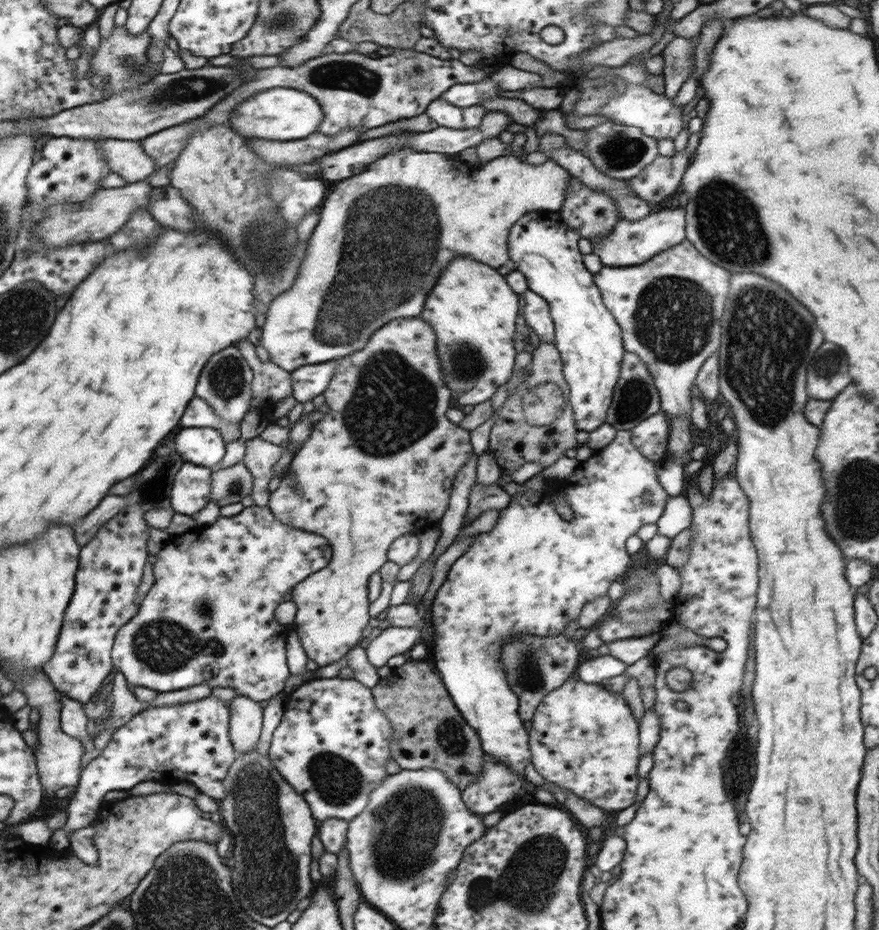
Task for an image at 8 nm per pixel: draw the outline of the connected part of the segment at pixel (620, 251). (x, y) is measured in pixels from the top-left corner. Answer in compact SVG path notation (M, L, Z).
M674 205L656 213L651 212L640 220L628 220L621 217L607 236L596 236L590 239L592 253L599 256L603 266L624 267L642 264L660 252L686 240L685 216L686 209Z

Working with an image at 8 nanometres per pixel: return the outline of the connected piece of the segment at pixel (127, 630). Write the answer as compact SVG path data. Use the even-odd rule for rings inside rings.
M254 505L250 506L250 508L244 508L236 516L220 517L209 527L196 528L186 534L174 537L156 556L157 560L152 564L155 578L153 586L142 601L142 606L140 606L137 614L124 627L118 629L115 636L114 662L124 675L127 683L133 684L135 687L144 686L144 688L156 690L158 693L181 691L194 685L207 684L211 689L214 686L233 688L237 694L250 697L256 702L271 699L278 692L283 692L286 680L291 675L287 666L285 647L281 643L288 629L278 623L278 620L274 617L274 610L278 608L279 604L284 602L284 596L288 592L290 593L290 590L297 586L301 580L314 574L314 572L318 572L318 570L322 570L322 568L326 568L330 564L332 547L330 547L328 539L310 531L303 531L302 529L286 525L276 519L272 510L267 508L267 506Z

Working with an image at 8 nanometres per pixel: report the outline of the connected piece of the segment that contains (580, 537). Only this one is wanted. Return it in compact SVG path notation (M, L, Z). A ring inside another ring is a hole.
M617 431L616 438L608 446L596 450L590 458L579 463L567 478L546 480L544 486L537 491L531 491L530 482L524 484L528 486L528 490L510 496L509 506L506 509L500 510L497 523L490 531L474 535L474 542L470 544L470 548L452 564L444 584L436 591L436 596L434 597L428 616L432 627L434 627L432 641L434 642L434 647L432 646L432 651L434 662L436 662L436 672L442 677L442 682L446 685L450 698L454 701L463 720L478 734L481 750L496 763L506 764L508 768L514 768L513 772L524 778L524 786L520 788L518 797L526 796L526 794L534 790L531 783L532 772L526 768L532 761L532 754L529 748L529 732L524 727L525 722L519 714L519 698L518 695L512 692L512 688L510 688L508 680L506 680L506 672L504 672L504 666L502 666L502 660L500 660L500 649L510 639L510 634L534 633L538 636L558 636L564 634L564 627L570 621L578 619L584 605L593 601L596 597L608 594L608 589L614 581L623 580L631 572L633 568L630 563L630 555L626 550L626 539L636 534L638 529L644 526L644 524L657 523L664 513L664 508L669 498L666 490L664 490L664 487L658 481L656 463L644 457L632 444L632 431ZM560 494L563 495L574 511L575 516L572 521L567 522L563 520L556 512L554 501Z

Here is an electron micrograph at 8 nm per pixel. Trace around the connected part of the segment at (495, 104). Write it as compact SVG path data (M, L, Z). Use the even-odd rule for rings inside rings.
M494 97L492 99L482 100L481 105L488 111L503 111L514 122L523 124L526 127L534 126L538 120L544 118L544 110L534 108L522 99Z

